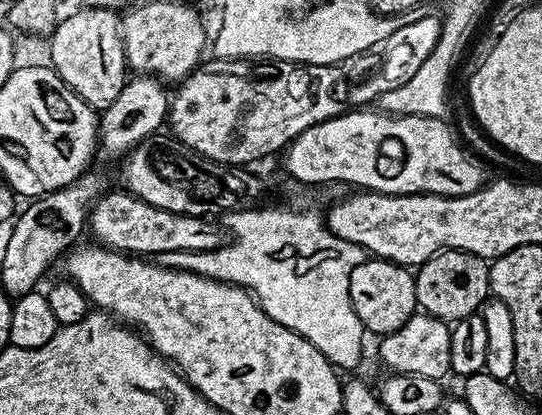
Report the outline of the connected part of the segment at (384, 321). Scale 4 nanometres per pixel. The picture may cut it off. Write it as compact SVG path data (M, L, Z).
M365 259L353 267L353 275L349 275L349 299L353 303L353 311L357 311L357 319L361 319L368 334L386 335L397 331L405 327L405 323L417 312L412 270L394 265L392 261Z

